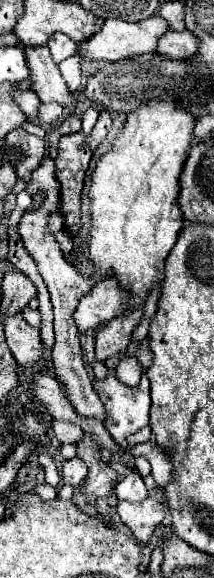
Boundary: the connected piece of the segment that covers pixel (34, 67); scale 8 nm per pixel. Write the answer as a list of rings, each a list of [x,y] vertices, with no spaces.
[[[47,45],[41,47],[23,47],[25,59],[29,65],[29,81],[31,87],[37,91],[41,103],[59,103],[65,109],[73,109],[75,101],[73,95],[61,77],[59,67],[53,63]]]

